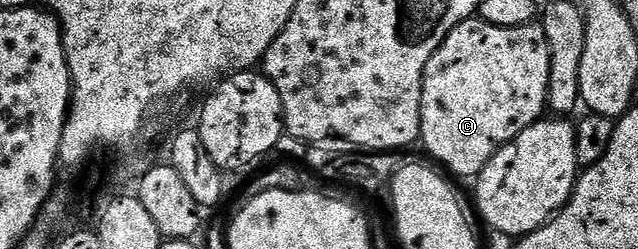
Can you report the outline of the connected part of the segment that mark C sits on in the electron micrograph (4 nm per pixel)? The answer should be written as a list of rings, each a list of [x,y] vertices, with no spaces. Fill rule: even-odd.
[[[480,17],[463,21],[435,49],[431,61],[427,61],[421,90],[420,146],[425,146],[450,176],[472,180],[481,174],[499,149],[515,141],[523,129],[546,114],[550,73],[547,33],[536,22],[522,27],[500,27],[484,23]]]

